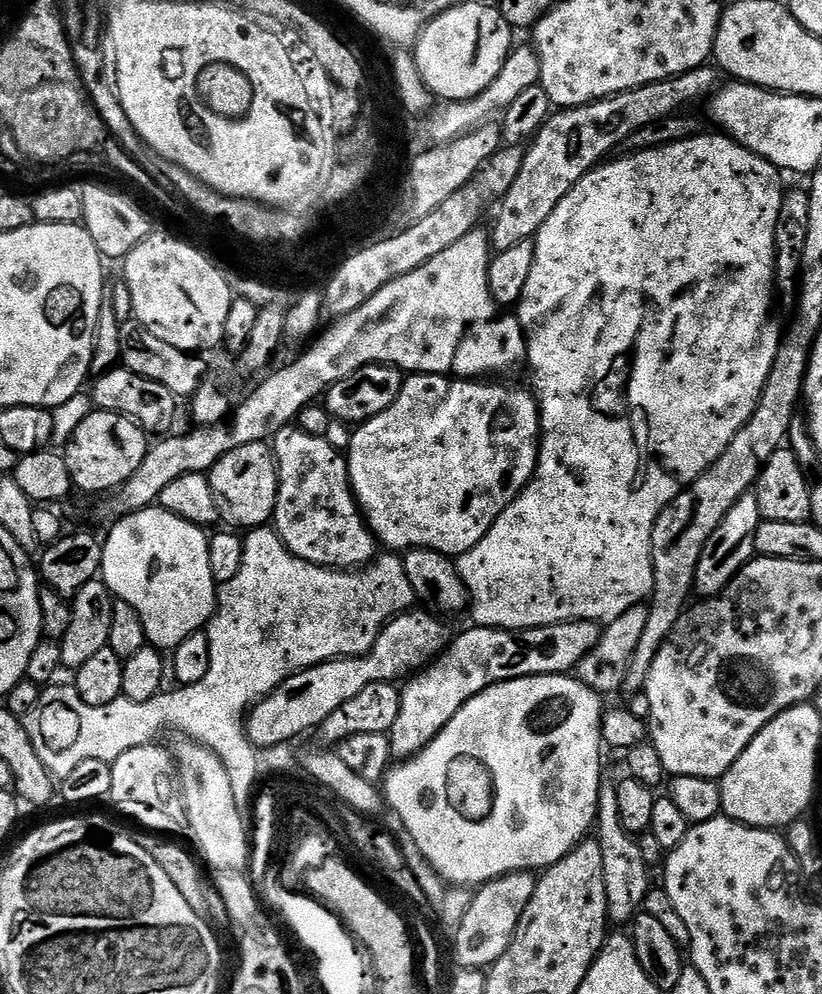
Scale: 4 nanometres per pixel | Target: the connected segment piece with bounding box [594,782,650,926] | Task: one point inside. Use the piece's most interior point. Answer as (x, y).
(625, 872)

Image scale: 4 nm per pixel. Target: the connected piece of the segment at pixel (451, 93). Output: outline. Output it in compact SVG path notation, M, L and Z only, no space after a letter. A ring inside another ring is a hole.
M458 2L450 10L438 14L424 27L414 44L414 55L418 74L422 74L422 82L428 87L433 97L444 102L469 100L494 78L498 78L498 70L512 53L513 25L508 23L496 8L491 8L486 2L480 4L464 4Z

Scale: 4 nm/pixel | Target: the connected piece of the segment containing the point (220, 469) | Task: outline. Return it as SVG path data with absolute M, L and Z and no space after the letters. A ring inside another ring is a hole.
M250 442L230 450L207 473L221 521L232 530L263 528L275 517L278 498L276 459L267 443Z

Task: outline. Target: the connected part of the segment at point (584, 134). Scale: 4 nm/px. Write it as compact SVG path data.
M712 66L695 68L681 76L671 76L669 80L659 80L629 92L607 96L605 100L553 111L527 145L522 170L518 170L514 186L510 186L510 190L506 190L506 194L498 201L497 208L500 209L490 227L491 247L496 252L508 252L510 246L518 246L518 242L535 238L546 218L554 214L554 206L558 206L558 202L570 194L573 186L587 172L611 157L615 153L612 151L619 144L621 147L633 132L642 130L642 126L658 118L675 116L687 109L684 108L687 104L711 97L721 83L719 75L721 73Z

